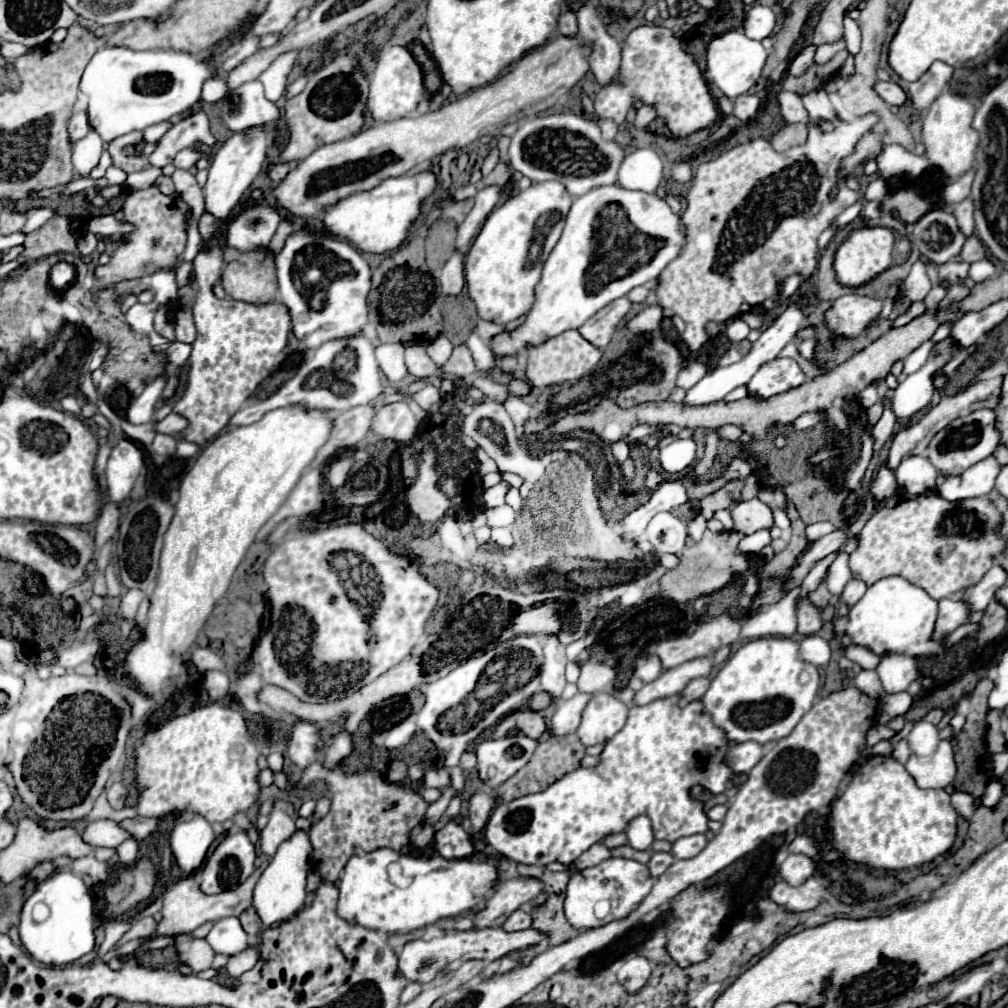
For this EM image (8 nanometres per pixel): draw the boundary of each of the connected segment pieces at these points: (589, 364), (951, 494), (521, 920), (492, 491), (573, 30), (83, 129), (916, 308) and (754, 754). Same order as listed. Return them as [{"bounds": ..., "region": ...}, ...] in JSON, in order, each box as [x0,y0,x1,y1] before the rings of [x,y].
[{"bounds":[526,330,602,388],"region":[[[568,330],[560,336],[550,338],[548,342],[540,344],[540,346],[528,346],[526,348],[528,354],[528,366],[526,366],[526,378],[534,388],[544,388],[544,386],[554,386],[554,384],[562,384],[562,382],[574,382],[580,380],[582,376],[586,376],[588,372],[592,372],[592,368],[598,364],[602,352],[592,346],[590,342],[586,342],[578,330]]]},{"bounds":[938,456,998,500],"region":[[[988,456],[986,460],[974,464],[960,476],[950,476],[944,484],[938,486],[938,494],[946,500],[964,500],[986,496],[994,488],[994,480],[998,476],[998,460],[996,456]]]},{"bounds":[504,908,532,932],"region":[[[518,908],[516,912],[512,912],[510,916],[508,916],[508,920],[504,922],[504,930],[508,930],[508,932],[516,932],[516,930],[526,930],[526,928],[530,928],[532,926],[532,916],[526,912],[526,910],[522,910],[522,908]]]},{"bounds":[482,482,506,508],"region":[[[502,482],[502,484],[496,484],[496,486],[488,488],[488,490],[484,490],[482,500],[486,502],[486,508],[496,508],[496,506],[504,504],[504,496],[506,496],[506,486]]]},{"bounds":[558,12,578,36],"region":[[[574,12],[560,14],[558,32],[560,32],[560,36],[578,36],[578,22],[576,22],[576,14]]]},{"bounds":[68,112,90,142],"region":[[[78,112],[78,114],[72,116],[72,120],[68,122],[68,132],[70,132],[70,140],[72,142],[78,142],[80,138],[84,138],[90,132],[86,112]]]},{"bounds":[892,302,926,328],"region":[[[914,302],[904,314],[901,314],[894,320],[892,327],[897,328],[906,325],[914,318],[922,315],[924,312],[926,312],[926,306],[924,302]]]},{"bounds":[726,740,764,774],"region":[[[750,740],[750,742],[742,742],[742,744],[736,744],[728,750],[728,756],[726,756],[726,762],[730,764],[730,768],[736,772],[736,774],[742,774],[742,772],[750,772],[758,760],[764,756],[764,746]]]}]

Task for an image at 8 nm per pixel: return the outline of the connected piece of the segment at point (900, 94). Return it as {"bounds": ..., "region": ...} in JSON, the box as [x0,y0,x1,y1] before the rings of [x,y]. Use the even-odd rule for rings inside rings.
{"bounds":[876,82,908,106],"region":[[[878,82],[876,92],[892,106],[902,106],[908,100],[906,92],[896,82]]]}

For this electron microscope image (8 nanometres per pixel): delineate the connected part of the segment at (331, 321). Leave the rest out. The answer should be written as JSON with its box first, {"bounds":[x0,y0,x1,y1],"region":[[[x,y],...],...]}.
{"bounds":[276,230,370,350],"region":[[[296,230],[286,240],[282,252],[276,254],[276,268],[278,268],[278,298],[282,304],[286,304],[290,312],[292,332],[310,350],[318,348],[328,340],[360,336],[364,332],[364,326],[368,324],[366,296],[370,290],[370,266],[364,260],[364,256],[346,240],[326,238],[304,230]]]}

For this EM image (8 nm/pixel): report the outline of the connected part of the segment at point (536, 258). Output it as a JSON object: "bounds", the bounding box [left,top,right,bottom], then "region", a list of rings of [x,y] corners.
{"bounds":[464,182,572,326],"region":[[[540,182],[540,184],[532,184],[528,190],[522,190],[518,196],[510,198],[504,206],[504,210],[494,210],[484,228],[480,230],[480,234],[476,236],[470,252],[464,258],[464,276],[466,276],[466,286],[468,286],[468,294],[472,298],[472,302],[476,304],[478,316],[482,320],[506,326],[508,322],[520,318],[522,314],[526,314],[532,304],[534,304],[534,286],[540,280],[542,274],[542,266],[548,258],[548,254],[552,252],[552,248],[556,246],[560,236],[552,236],[552,226],[566,218],[568,210],[572,204],[572,196],[566,192],[566,188],[558,182]]]}

